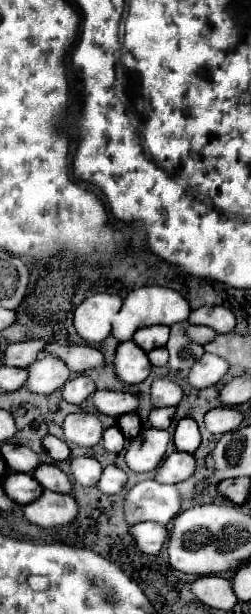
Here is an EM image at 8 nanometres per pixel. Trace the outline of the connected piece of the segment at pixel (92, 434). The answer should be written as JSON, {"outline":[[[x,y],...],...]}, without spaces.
{"outline":[[[69,414],[63,422],[65,442],[77,446],[95,446],[101,442],[103,424],[97,414]]]}

